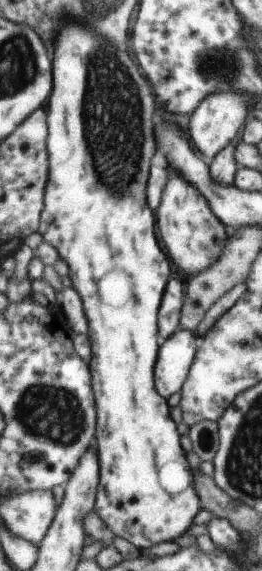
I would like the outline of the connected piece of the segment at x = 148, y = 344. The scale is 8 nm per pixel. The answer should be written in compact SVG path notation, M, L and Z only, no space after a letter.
M69 24L67 28L63 28L63 30L59 32L59 38L57 38L57 50L55 50L57 54L55 54L55 60L53 60L53 62L55 62L55 68L53 68L53 76L55 76L55 90L53 90L53 98L49 100L48 112L48 155L50 158L50 179L48 182L48 188L46 190L46 197L44 198L44 212L41 217L38 232L43 235L44 241L46 243L52 244L59 251L60 258L67 262L69 266L70 280L73 282L73 286L77 289L77 292L79 292L79 294L82 296L84 302L84 309L89 321L89 336L91 339L93 351L93 358L91 359L90 366L92 369L92 383L94 384L94 390L96 392L96 403L98 412L96 444L98 445L100 467L102 468L100 472L101 489L98 492L95 512L99 514L99 516L106 522L106 525L109 526L109 528L116 534L116 536L119 536L131 542L136 546L137 549L141 551L149 551L154 546L160 545L161 543L176 541L179 537L183 537L185 532L187 532L187 530L189 530L189 528L193 526L193 522L197 522L197 514L199 514L199 512L201 512L201 509L203 509L203 503L200 499L200 493L196 489L196 473L192 469L192 463L189 462L188 452L183 450L183 446L181 446L181 434L179 434L179 428L177 428L177 424L175 424L175 422L173 422L173 418L171 418L170 404L168 403L168 399L166 399L164 395L162 395L160 391L157 390L156 385L156 362L159 357L160 348L162 345L160 323L157 322L157 320L160 317L160 308L162 305L162 301L164 300L164 294L166 291L165 286L168 286L167 282L169 282L171 278L171 262L169 262L169 258L167 258L167 252L163 252L163 248L161 248L162 244L159 244L159 240L157 240L158 232L155 232L155 230L158 230L158 228L155 228L155 222L157 222L157 220L155 220L155 214L153 214L152 207L149 206L147 194L148 180L150 177L150 170L152 168L152 160L154 157L153 154L155 154L155 148L158 148L158 146L155 146L155 136L153 136L153 125L155 125L155 119L153 118L153 116L155 116L155 104L159 104L159 102L155 102L155 96L153 96L153 92L151 92L151 84L149 84L149 80L147 77L143 78L143 74L141 74L139 66L137 66L137 64L135 64L135 60L133 60L133 53L131 51L126 51L122 48L117 48L117 45L114 44L105 44L105 42L107 42L105 38L99 38L97 34L89 32L87 28L81 28L79 24Z

